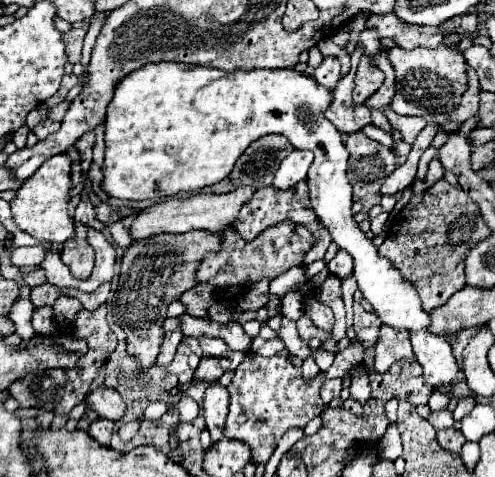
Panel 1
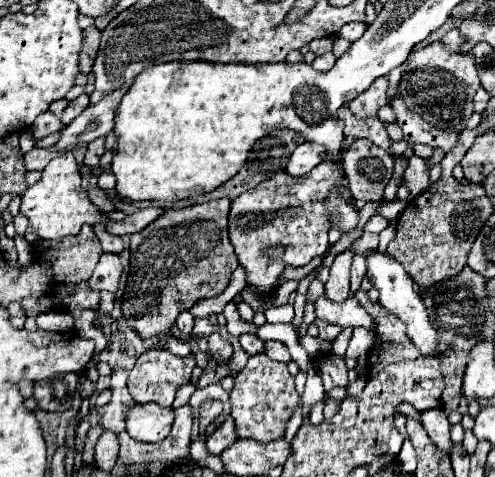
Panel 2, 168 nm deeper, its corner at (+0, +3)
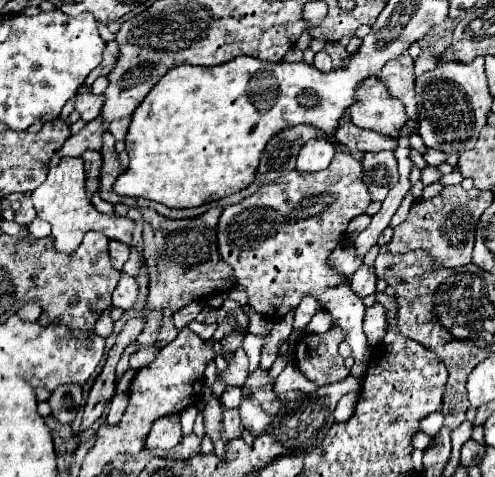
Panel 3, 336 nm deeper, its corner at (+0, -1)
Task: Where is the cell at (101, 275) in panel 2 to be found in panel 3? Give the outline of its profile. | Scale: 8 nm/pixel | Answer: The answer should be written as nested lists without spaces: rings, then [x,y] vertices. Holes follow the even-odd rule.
[[[122,273],[120,283],[118,283],[116,291],[112,293],[112,305],[128,311],[128,309],[134,307],[136,299],[138,299],[138,283],[136,283],[136,279]]]

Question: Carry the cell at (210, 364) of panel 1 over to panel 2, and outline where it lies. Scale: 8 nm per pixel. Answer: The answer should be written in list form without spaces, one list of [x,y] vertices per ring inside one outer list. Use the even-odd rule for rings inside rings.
[[[210,335],[208,337],[208,345],[214,345],[212,347],[212,359],[216,361],[216,363],[228,363],[230,361],[230,357],[232,357],[232,345],[230,345],[230,341],[226,341],[226,339],[222,339],[220,335]]]

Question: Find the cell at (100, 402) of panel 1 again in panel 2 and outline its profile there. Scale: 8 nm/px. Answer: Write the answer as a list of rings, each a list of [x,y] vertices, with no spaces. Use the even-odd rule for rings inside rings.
[[[136,403],[126,409],[124,419],[132,439],[154,443],[170,433],[174,417],[172,417],[172,409],[164,409],[156,403],[144,403],[144,405]]]

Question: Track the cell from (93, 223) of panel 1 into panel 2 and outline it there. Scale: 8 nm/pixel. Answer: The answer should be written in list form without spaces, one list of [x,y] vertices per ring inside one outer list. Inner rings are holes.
[[[98,221],[96,227],[94,227],[94,231],[96,231],[96,235],[98,235],[104,251],[112,251],[112,253],[120,253],[122,251],[122,239],[116,237],[116,235],[112,235],[112,233],[108,233],[104,221]]]

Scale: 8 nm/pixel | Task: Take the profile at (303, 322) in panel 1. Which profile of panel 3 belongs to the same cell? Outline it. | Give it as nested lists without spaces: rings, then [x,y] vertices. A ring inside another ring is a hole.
[[[332,327],[322,335],[302,335],[294,347],[294,361],[298,371],[318,387],[348,377],[350,371],[338,353],[338,345],[344,341],[344,337],[346,333],[340,327]]]

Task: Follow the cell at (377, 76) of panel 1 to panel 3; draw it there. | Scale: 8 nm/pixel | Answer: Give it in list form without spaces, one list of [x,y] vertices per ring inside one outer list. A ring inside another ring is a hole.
[[[374,77],[364,79],[356,87],[356,95],[348,107],[348,113],[356,127],[370,129],[392,139],[398,139],[400,129],[408,121],[404,105],[394,99],[388,89]]]

